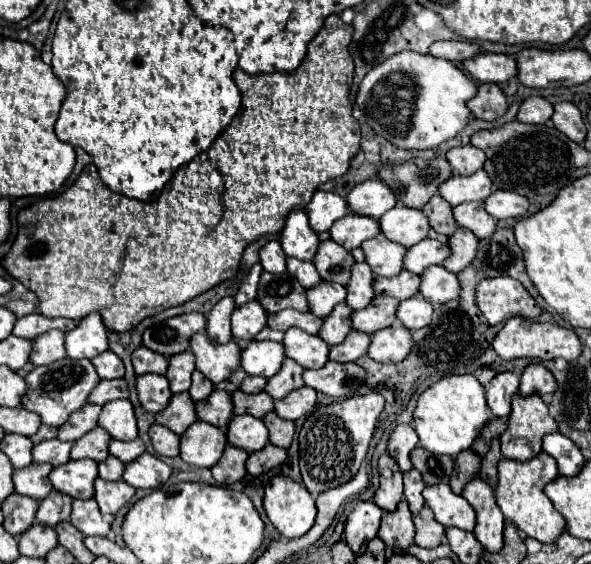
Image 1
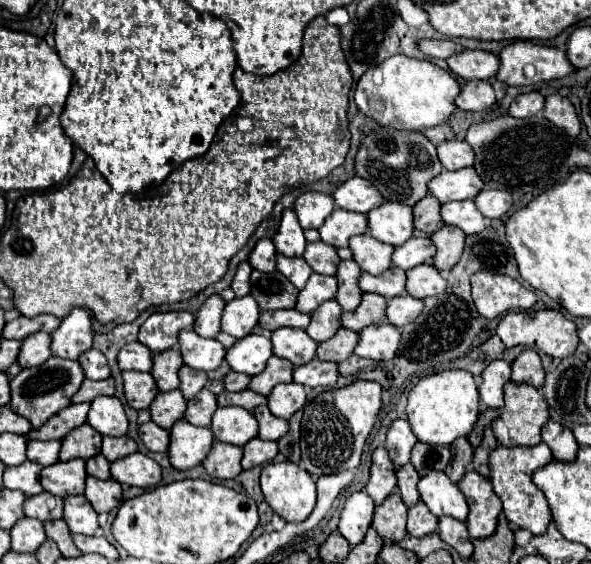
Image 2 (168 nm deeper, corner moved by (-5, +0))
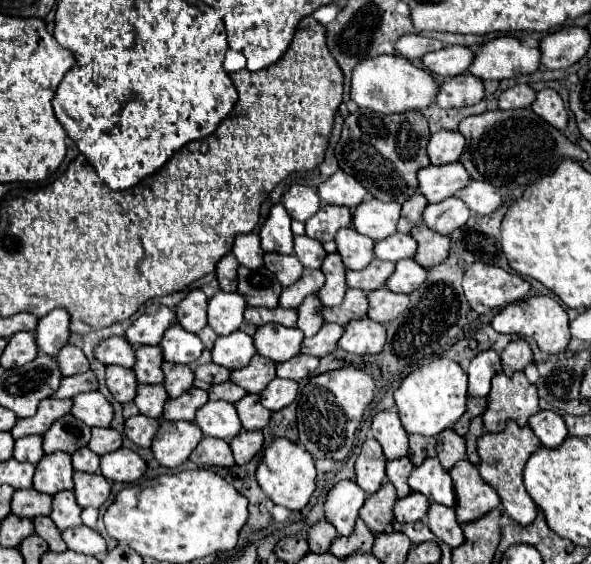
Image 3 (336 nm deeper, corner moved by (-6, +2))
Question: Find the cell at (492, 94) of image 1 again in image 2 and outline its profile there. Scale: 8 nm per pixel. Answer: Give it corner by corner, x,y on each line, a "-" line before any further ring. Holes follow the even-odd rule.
485,80
465,82
461,88
461,94
457,96
457,108
467,110
467,112
483,112
483,110
493,108
495,104
497,104
495,90

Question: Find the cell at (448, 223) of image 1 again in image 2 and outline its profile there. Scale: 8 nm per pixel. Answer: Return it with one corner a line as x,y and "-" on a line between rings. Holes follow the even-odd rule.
427,194
423,200
419,200
413,206
413,212
415,212
415,228
421,232
433,234
443,226
441,202
433,194

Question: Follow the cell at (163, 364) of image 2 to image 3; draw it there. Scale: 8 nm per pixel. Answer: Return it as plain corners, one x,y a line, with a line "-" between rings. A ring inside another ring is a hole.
138,346
136,364
132,368
136,380
140,384
162,384
162,360
162,350
158,350
158,346

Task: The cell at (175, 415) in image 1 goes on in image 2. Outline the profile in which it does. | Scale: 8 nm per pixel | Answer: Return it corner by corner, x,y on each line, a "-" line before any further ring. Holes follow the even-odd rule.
173,390
173,392
157,394
157,400
153,400
149,410
155,424
159,424
165,430
171,430
177,420
185,418
185,408
187,408
187,400
181,396
179,390

